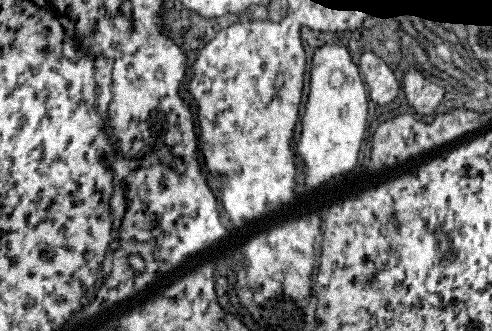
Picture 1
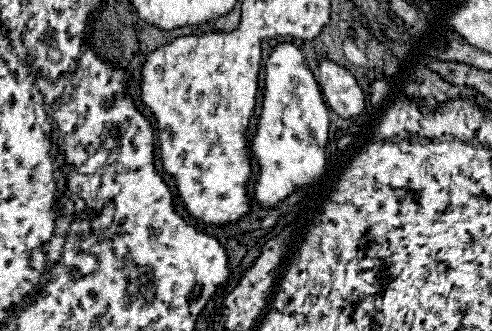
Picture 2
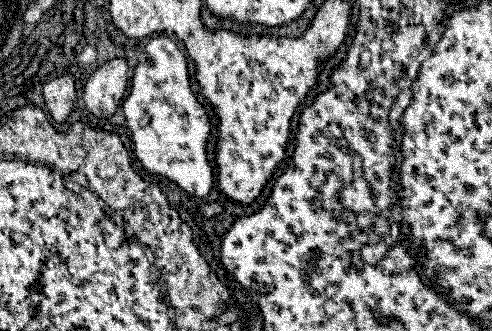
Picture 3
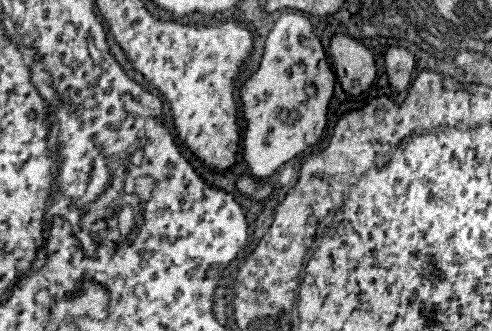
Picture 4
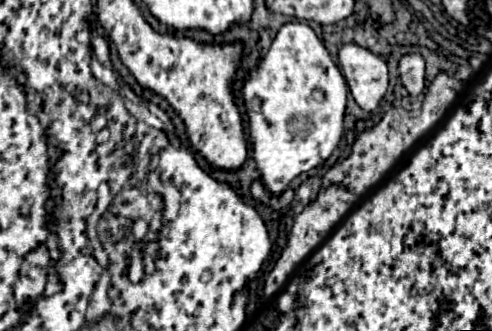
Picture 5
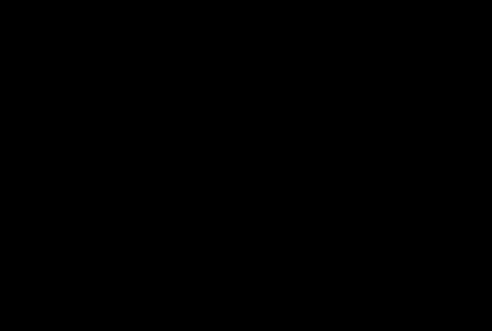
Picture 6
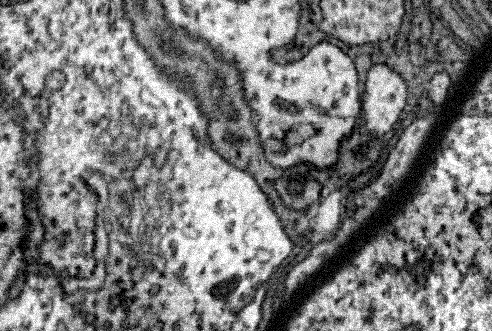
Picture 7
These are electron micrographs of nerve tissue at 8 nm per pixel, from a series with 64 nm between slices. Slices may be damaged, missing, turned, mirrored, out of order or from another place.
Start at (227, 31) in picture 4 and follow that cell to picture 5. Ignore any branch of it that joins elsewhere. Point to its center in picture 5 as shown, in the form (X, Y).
(195, 79)

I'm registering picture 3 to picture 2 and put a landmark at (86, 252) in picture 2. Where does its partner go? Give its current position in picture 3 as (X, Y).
(364, 239)

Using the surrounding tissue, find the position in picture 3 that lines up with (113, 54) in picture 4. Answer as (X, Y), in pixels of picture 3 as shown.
(343, 70)

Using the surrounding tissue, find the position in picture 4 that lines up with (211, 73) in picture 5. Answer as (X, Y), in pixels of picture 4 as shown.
(205, 63)

